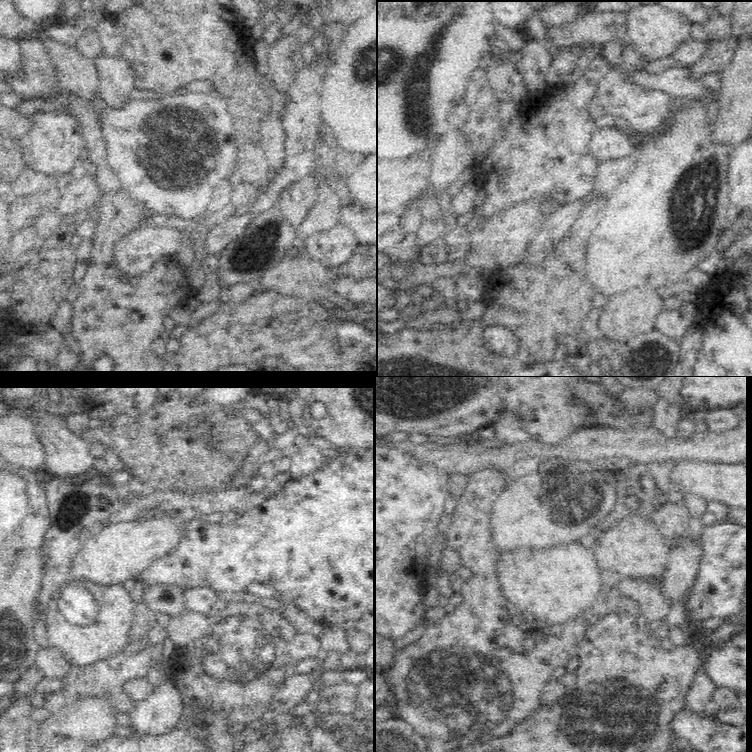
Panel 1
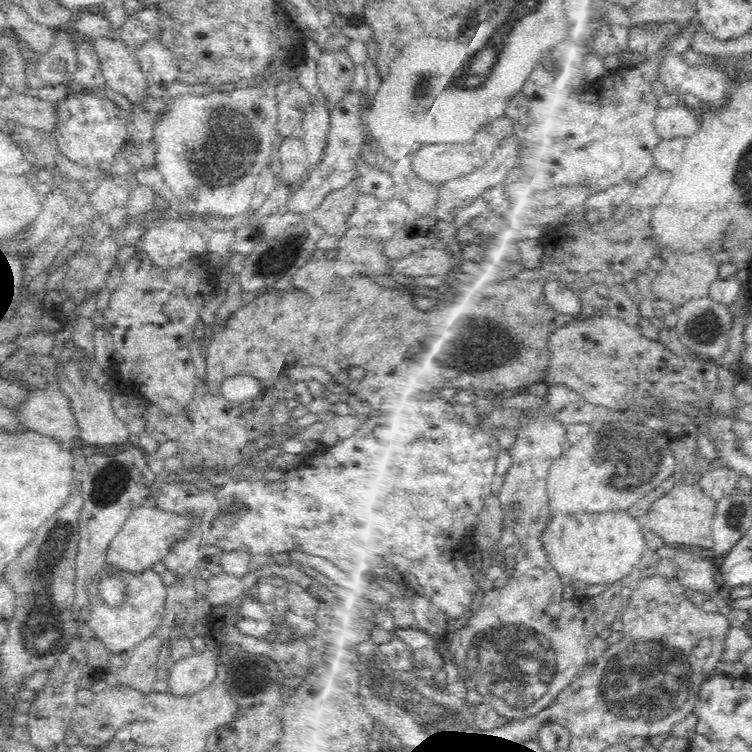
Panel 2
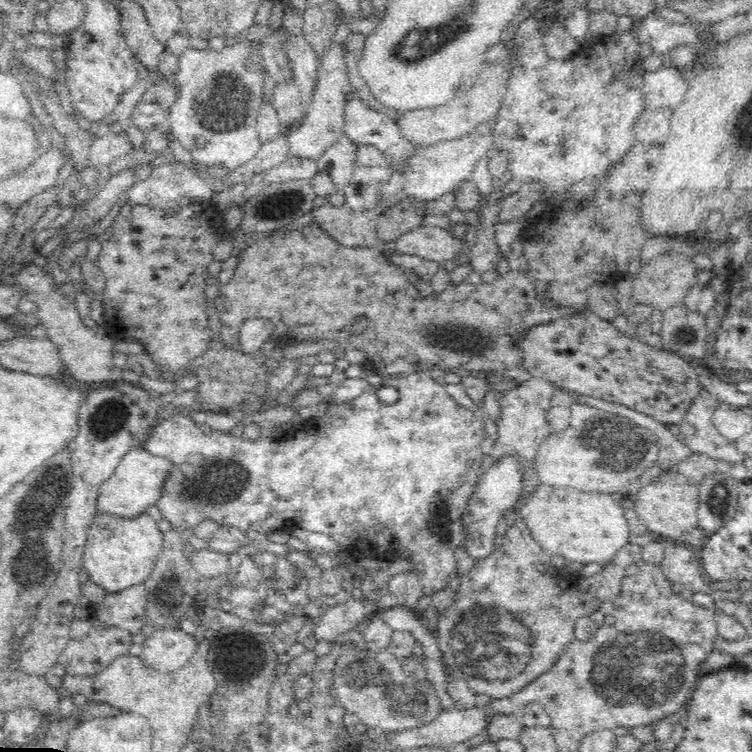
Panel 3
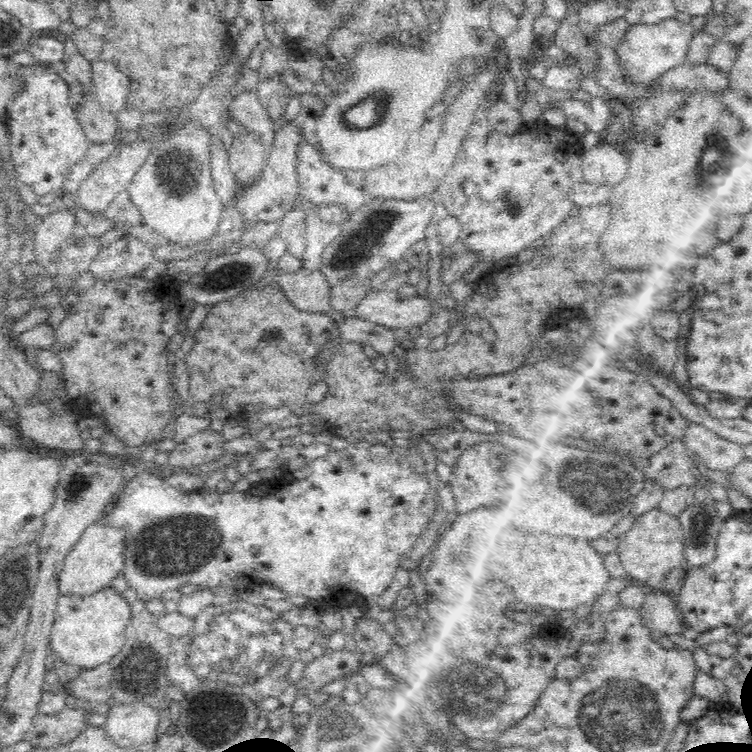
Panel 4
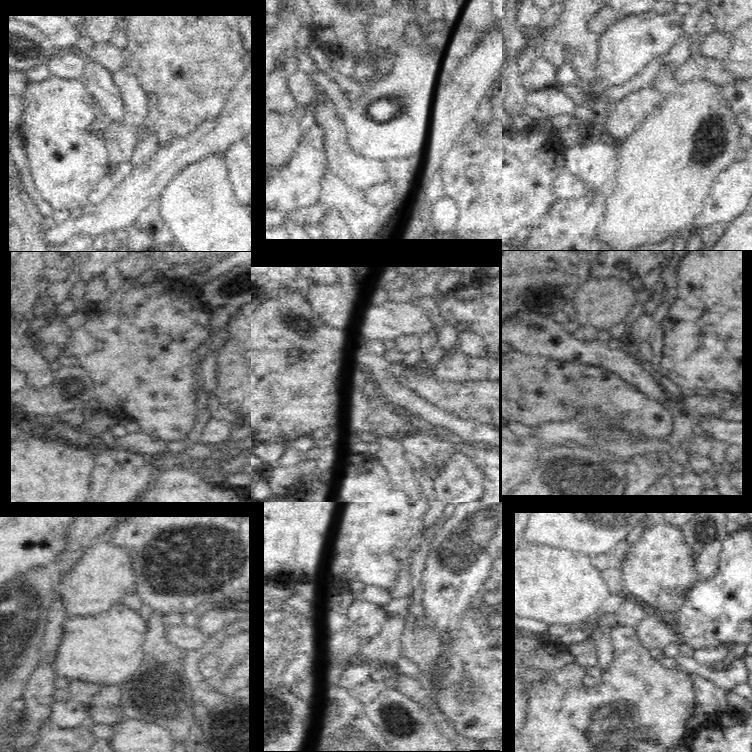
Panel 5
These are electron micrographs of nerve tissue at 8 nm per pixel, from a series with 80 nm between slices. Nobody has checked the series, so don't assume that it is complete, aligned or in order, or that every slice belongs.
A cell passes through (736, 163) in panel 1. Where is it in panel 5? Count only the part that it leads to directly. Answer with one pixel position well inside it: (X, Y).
(729, 198)

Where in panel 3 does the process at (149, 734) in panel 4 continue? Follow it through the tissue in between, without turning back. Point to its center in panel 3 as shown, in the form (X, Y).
(168, 649)

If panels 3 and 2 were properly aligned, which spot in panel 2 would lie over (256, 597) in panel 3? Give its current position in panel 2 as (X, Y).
(267, 619)

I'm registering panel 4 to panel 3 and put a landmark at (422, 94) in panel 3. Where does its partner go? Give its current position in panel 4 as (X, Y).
(378, 151)

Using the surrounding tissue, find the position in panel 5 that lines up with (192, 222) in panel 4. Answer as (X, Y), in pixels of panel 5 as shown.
(218, 236)

